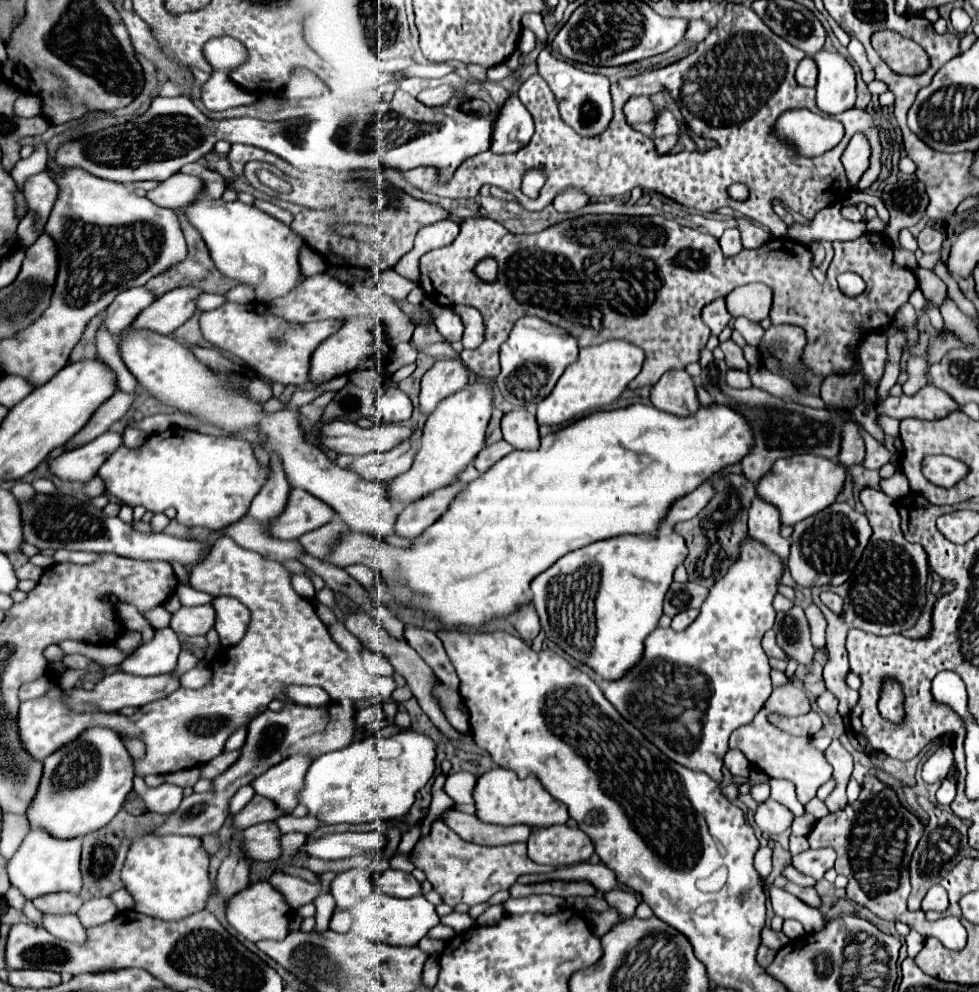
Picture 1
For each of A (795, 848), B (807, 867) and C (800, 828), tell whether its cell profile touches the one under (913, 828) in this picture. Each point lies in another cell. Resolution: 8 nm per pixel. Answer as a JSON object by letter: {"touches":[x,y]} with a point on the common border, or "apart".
{"A":{"touches":[808,842]},"B":{"touches":[829,847]},"C":{"touches":[810,827]}}

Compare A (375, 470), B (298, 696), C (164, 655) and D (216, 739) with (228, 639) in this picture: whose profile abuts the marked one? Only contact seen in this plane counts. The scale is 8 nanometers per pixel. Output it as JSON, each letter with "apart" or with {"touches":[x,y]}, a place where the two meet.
{"A":"apart","B":"apart","C":"apart","D":{"touches":[249,620]}}

